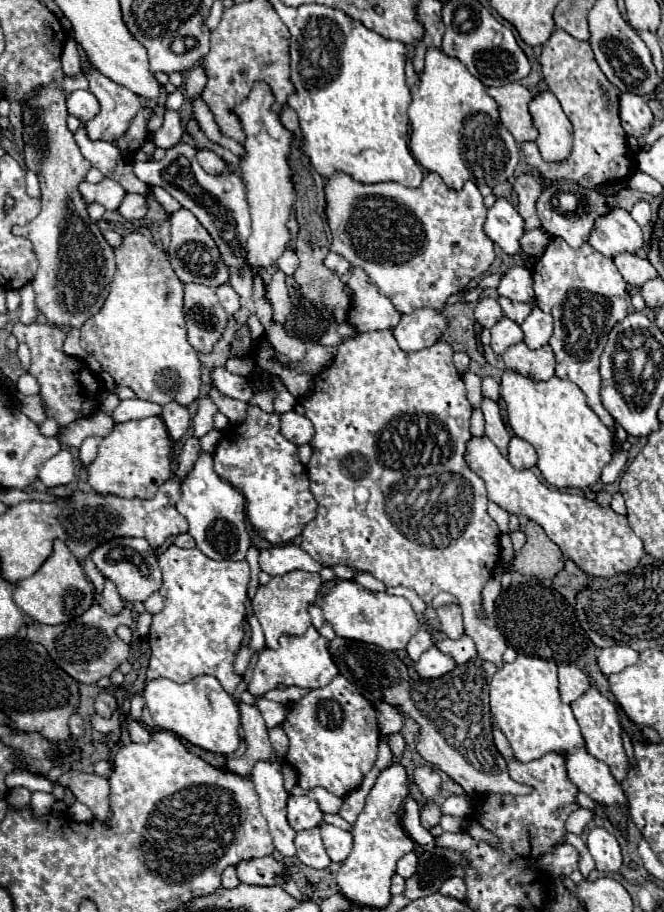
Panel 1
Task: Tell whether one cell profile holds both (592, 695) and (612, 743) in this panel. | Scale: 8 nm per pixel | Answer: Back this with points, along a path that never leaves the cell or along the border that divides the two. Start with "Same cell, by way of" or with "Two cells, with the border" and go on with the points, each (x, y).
Same cell, by way of (606, 710), (616, 730)

